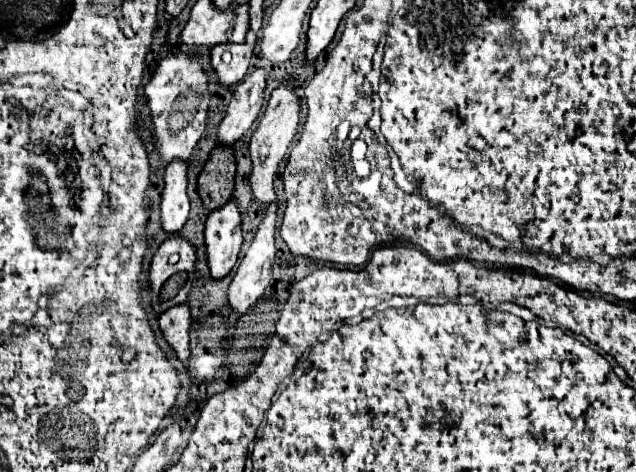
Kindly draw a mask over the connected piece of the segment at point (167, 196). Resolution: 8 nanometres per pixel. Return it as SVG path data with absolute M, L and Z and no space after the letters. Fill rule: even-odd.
M173 160L165 170L165 190L161 194L161 224L167 232L179 232L189 216L187 160Z

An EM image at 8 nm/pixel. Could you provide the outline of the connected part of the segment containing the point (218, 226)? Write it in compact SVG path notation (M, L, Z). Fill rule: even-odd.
M231 198L225 206L209 212L205 222L205 244L213 278L223 278L237 262L243 234L237 202Z

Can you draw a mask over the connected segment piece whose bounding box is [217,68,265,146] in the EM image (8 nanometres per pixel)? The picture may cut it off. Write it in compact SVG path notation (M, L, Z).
M263 68L253 70L237 86L233 86L233 96L227 114L217 132L219 144L231 146L253 126L263 108L263 90L265 90Z

